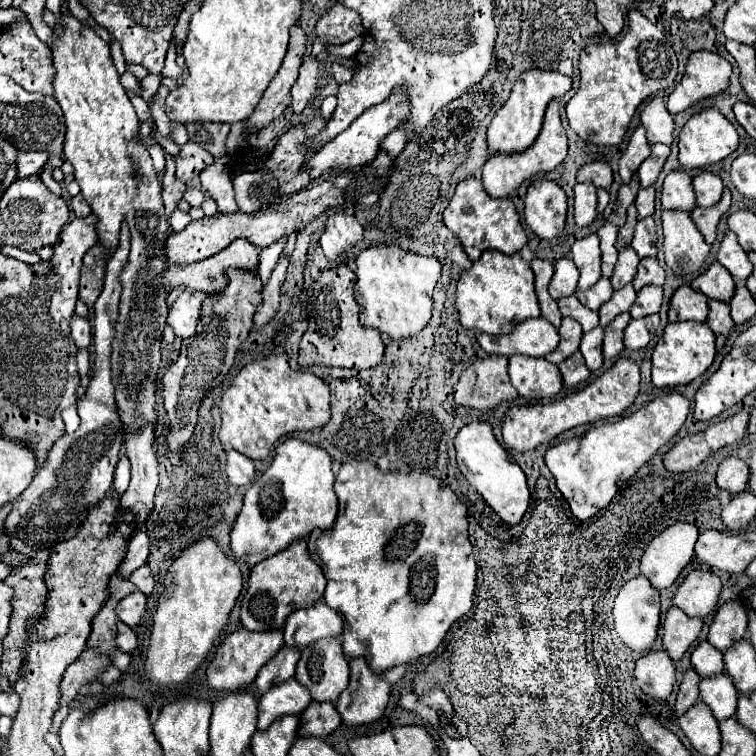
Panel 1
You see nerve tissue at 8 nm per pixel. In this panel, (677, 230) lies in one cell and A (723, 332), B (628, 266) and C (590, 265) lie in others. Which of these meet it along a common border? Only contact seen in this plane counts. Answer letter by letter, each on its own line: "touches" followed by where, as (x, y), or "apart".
A: apart
B: apart
C: apart

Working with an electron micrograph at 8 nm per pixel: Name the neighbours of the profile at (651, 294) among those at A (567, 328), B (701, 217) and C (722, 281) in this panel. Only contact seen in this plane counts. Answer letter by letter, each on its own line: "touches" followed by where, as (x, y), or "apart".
A: apart
B: apart
C: apart

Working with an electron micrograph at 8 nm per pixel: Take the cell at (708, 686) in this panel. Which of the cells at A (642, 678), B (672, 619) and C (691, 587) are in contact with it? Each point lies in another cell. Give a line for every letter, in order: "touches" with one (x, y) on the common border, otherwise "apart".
A: apart
B: apart
C: apart

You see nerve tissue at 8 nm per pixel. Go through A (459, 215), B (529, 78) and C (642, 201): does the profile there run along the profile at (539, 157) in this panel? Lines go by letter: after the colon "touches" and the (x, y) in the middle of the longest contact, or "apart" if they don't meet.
A: touches (490, 195)
B: touches (535, 138)
C: apart

